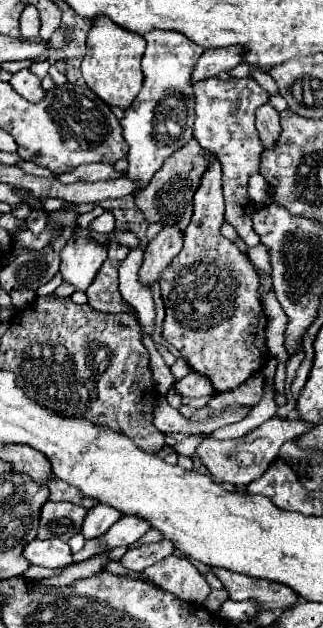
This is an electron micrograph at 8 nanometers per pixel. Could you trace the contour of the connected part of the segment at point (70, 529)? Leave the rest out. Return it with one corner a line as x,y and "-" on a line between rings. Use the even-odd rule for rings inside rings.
46,501
44,509
40,511
40,527
38,527
38,539
52,539
60,537
62,541
68,541
76,533
80,533
82,519
86,515
86,509
74,503
64,501

